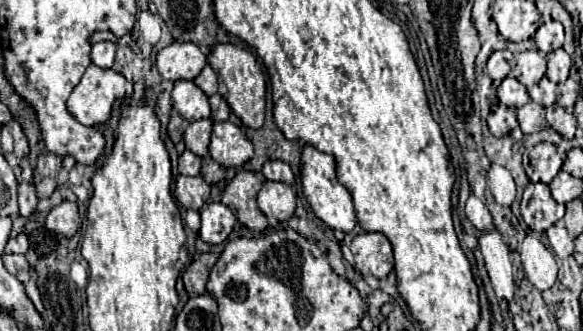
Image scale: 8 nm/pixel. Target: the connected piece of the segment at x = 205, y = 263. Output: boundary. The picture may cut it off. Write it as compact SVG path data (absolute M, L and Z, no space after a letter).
M203 253L193 259L185 269L182 280L190 296L201 295L206 292L206 281L208 281L210 270L215 265L218 257L214 253Z

